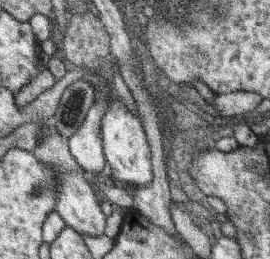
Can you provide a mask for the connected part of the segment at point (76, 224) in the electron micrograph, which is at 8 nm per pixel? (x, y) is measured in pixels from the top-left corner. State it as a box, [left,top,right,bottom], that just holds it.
[32,119,105,236]

